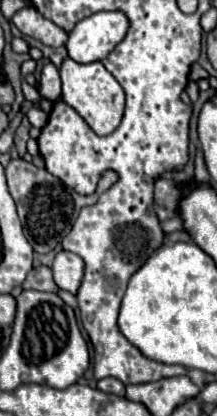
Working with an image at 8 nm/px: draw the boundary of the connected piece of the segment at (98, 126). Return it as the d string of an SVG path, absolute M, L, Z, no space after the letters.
M71 58L63 62L59 72L61 72L61 82L63 82L63 102L69 104L95 134L99 136L111 134L119 126L123 118L123 108L125 108L123 88L113 78L113 74L109 74L101 62L77 64Z

